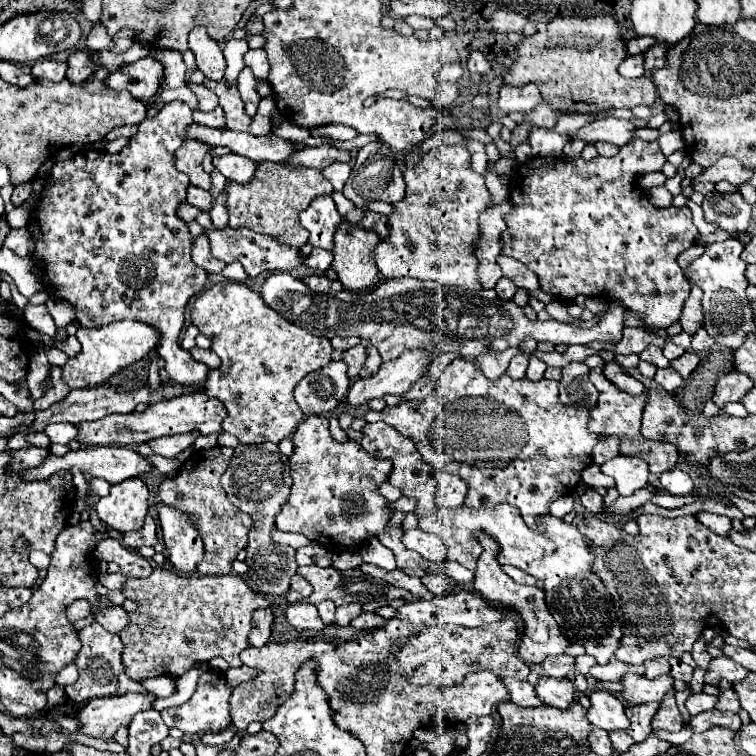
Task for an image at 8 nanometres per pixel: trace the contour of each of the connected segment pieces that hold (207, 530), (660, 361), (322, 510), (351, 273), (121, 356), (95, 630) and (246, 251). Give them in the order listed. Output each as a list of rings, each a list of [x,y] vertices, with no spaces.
[[[212,447],[194,451],[186,463],[180,465],[176,479],[166,479],[160,485],[160,501],[176,507],[180,513],[188,515],[202,541],[204,541],[204,561],[198,565],[202,575],[226,575],[232,573],[232,561],[236,559],[238,551],[248,543],[248,531],[252,529],[252,517],[244,515],[240,509],[232,507],[224,489],[220,487],[220,477],[228,467],[232,457],[232,449],[228,447]]]
[[[648,345],[640,353],[640,359],[642,361],[648,361],[648,363],[654,363],[656,367],[668,367],[668,359],[664,357],[664,353],[662,353],[662,349],[658,345]]]
[[[310,415],[304,419],[292,435],[292,443],[294,453],[290,457],[290,467],[294,483],[284,509],[276,517],[276,527],[280,531],[302,533],[310,541],[320,541],[320,545],[336,551],[352,551],[358,543],[364,543],[368,535],[376,535],[380,543],[396,555],[398,569],[422,567],[432,573],[442,573],[440,563],[426,561],[402,545],[400,527],[386,531],[390,519],[388,503],[376,489],[390,477],[390,459],[374,459],[354,441],[336,443],[330,437],[328,419],[324,415]]]
[[[340,223],[334,235],[334,261],[332,269],[338,273],[342,285],[350,291],[366,291],[380,279],[374,265],[372,249],[380,241],[376,231],[362,231],[360,227],[348,227]]]
[[[132,319],[114,321],[114,323],[102,325],[98,329],[80,327],[76,337],[82,343],[82,351],[76,357],[70,357],[66,361],[66,365],[62,367],[62,371],[64,371],[62,377],[70,385],[70,389],[84,389],[84,387],[92,387],[98,383],[106,383],[120,369],[146,357],[162,339],[160,331],[156,331],[152,325],[132,321]]]
[[[92,623],[92,625],[80,629],[78,635],[82,641],[82,649],[74,663],[78,667],[80,677],[76,683],[64,687],[68,699],[72,699],[76,703],[86,703],[88,699],[94,699],[94,697],[118,695],[118,675],[124,673],[124,661],[122,661],[124,643],[122,643],[122,639],[118,635],[104,631],[98,623]]]
[[[224,227],[224,229],[210,229],[206,231],[208,239],[210,239],[210,249],[212,255],[224,263],[234,263],[240,261],[244,265],[244,271],[250,277],[260,275],[262,271],[290,271],[300,267],[306,261],[306,255],[300,253],[300,249],[296,247],[288,247],[282,245],[278,239],[272,239],[272,235],[262,235],[262,233],[254,233],[252,229],[240,227],[240,229],[232,229],[232,227]]]

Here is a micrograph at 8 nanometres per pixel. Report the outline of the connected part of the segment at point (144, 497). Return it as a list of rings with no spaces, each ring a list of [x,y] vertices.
[[[132,477],[110,487],[108,497],[100,497],[96,511],[100,519],[120,531],[136,531],[144,525],[148,513],[148,487],[142,479]]]

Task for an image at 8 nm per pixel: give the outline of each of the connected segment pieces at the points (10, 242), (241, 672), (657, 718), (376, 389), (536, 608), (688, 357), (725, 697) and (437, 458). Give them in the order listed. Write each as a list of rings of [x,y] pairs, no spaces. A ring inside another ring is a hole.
[[[10,229],[4,239],[4,247],[12,249],[20,257],[28,257],[34,251],[34,237],[28,229]]]
[[[246,665],[236,667],[236,669],[230,667],[230,669],[224,673],[224,677],[226,677],[226,681],[228,681],[230,687],[238,687],[240,683],[250,681],[250,679],[254,679],[254,675],[258,675],[258,671],[256,671],[254,667],[246,667]]]
[[[670,691],[662,703],[658,713],[652,719],[652,731],[680,731],[682,729],[682,717],[678,713],[678,707],[674,703],[674,691]]]
[[[424,349],[406,351],[390,363],[382,363],[380,371],[368,379],[358,379],[346,399],[346,409],[358,409],[370,399],[382,399],[384,395],[406,395],[412,385],[424,375],[432,357]]]
[[[480,535],[480,543],[482,543],[482,555],[478,559],[478,569],[476,569],[476,577],[474,577],[474,589],[488,601],[496,603],[496,605],[508,605],[508,607],[514,607],[524,623],[526,623],[526,629],[524,629],[524,637],[522,637],[522,643],[518,647],[518,653],[520,657],[526,661],[526,663],[540,663],[544,661],[544,657],[548,655],[558,655],[558,653],[564,653],[566,647],[570,645],[568,639],[564,639],[564,633],[560,631],[558,623],[552,619],[552,613],[548,611],[546,607],[546,601],[544,601],[544,591],[540,587],[528,587],[528,585],[518,585],[516,581],[512,581],[504,571],[502,567],[496,563],[496,553],[498,553],[498,545],[492,537],[488,535]]]
[[[686,351],[682,357],[678,357],[678,359],[674,359],[674,361],[670,361],[670,365],[684,377],[684,379],[688,379],[688,375],[696,369],[696,365],[698,365],[698,355],[696,353],[692,353],[692,351]]]
[[[720,681],[718,687],[720,687],[720,695],[718,695],[716,709],[720,709],[720,711],[730,711],[730,713],[738,713],[740,703],[738,703],[738,695],[732,691],[732,685]]]
[[[454,359],[450,365],[446,365],[436,389],[426,399],[406,401],[398,407],[386,407],[384,411],[366,411],[364,419],[382,421],[394,427],[400,435],[412,439],[422,459],[436,471],[446,471],[462,479],[466,471],[466,505],[494,507],[496,503],[510,503],[518,507],[524,521],[534,527],[534,517],[548,513],[552,501],[576,491],[582,469],[592,463],[592,449],[600,437],[588,431],[588,415],[590,413],[584,407],[566,407],[560,403],[558,381],[530,381],[526,377],[512,379],[508,375],[490,381],[480,371],[476,371],[470,361]]]

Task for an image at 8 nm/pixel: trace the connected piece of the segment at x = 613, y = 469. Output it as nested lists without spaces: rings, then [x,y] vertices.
[[[616,455],[602,465],[602,471],[614,477],[616,489],[622,497],[628,497],[636,489],[648,485],[648,465],[636,455]]]

